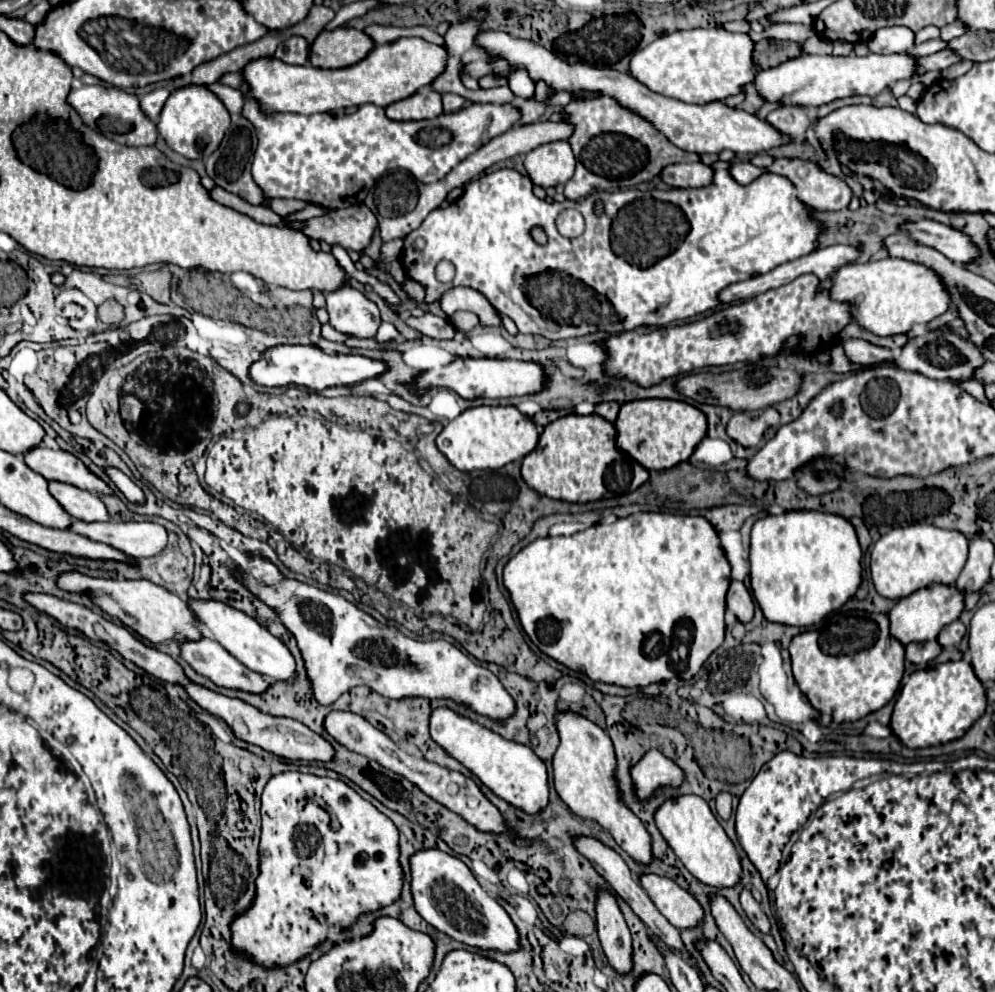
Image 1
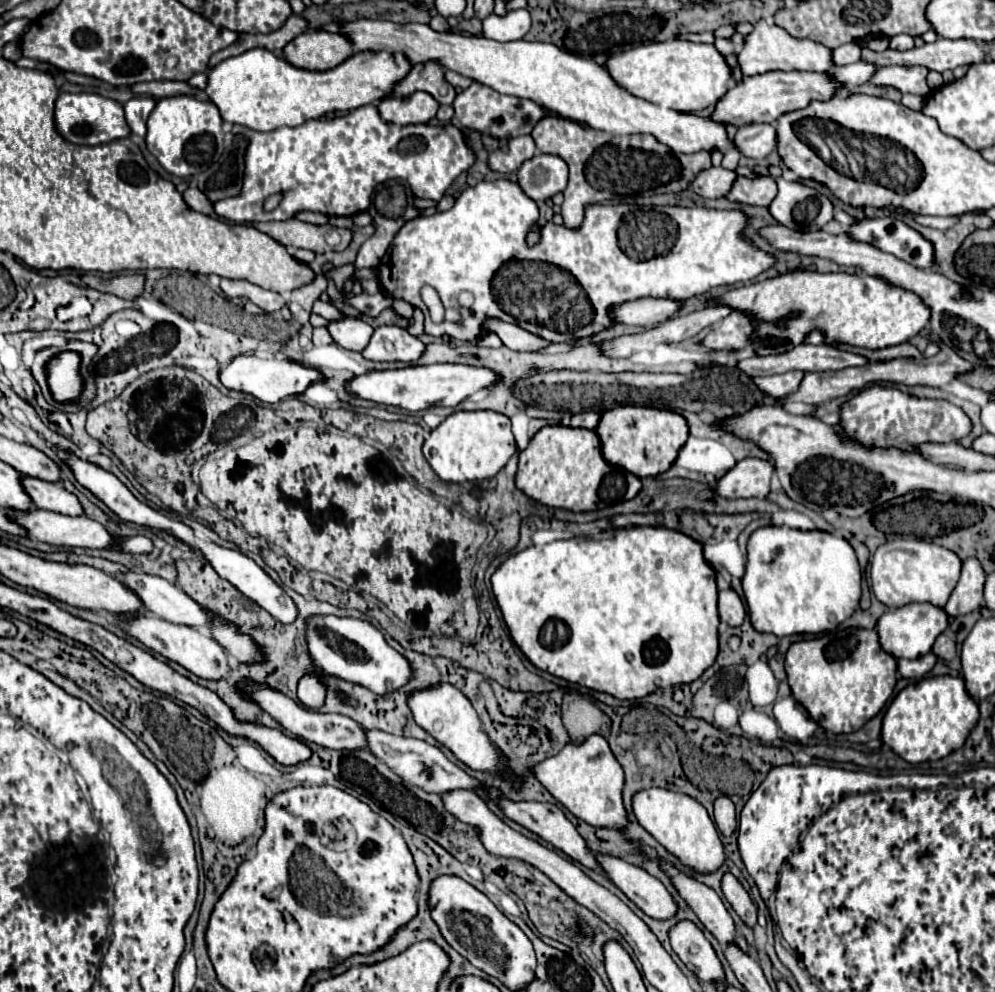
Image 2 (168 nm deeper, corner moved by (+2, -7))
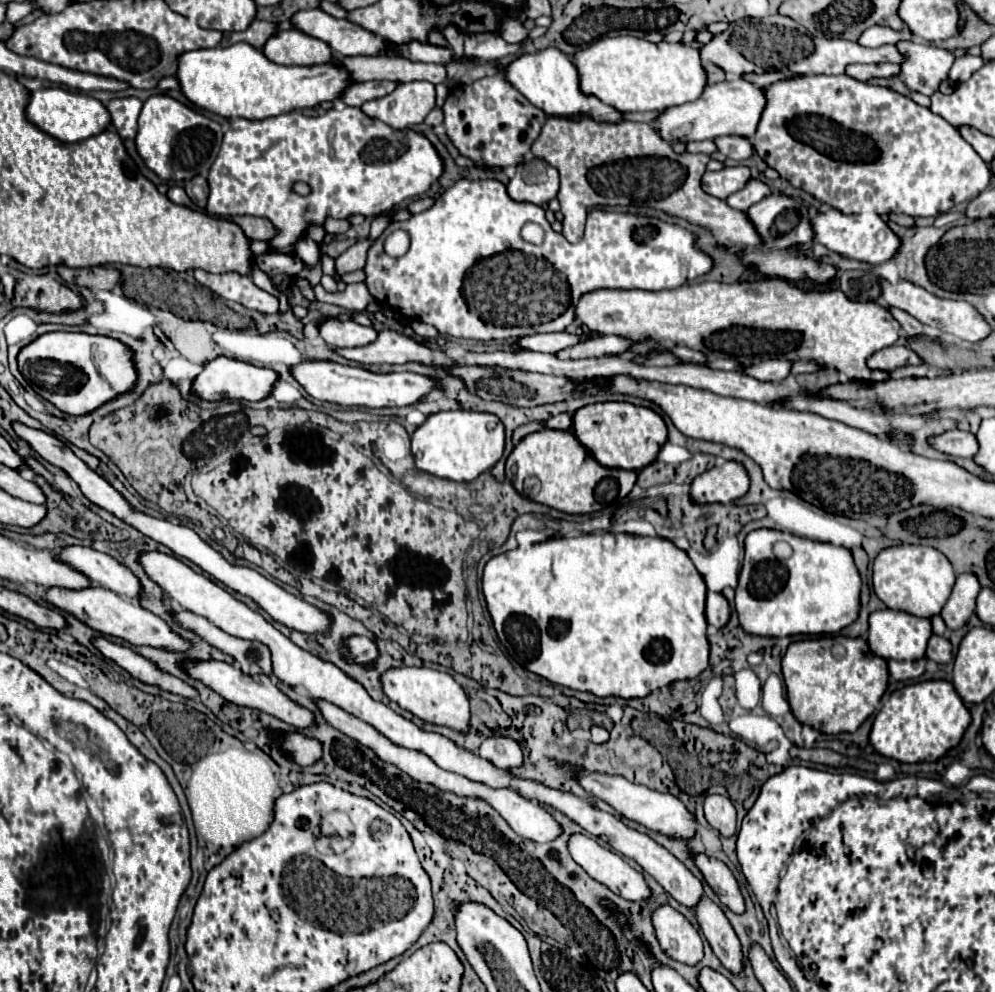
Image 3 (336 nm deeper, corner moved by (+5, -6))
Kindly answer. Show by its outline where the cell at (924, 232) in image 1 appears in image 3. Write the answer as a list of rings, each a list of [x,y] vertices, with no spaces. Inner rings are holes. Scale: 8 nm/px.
[[[829,209],[829,211],[823,211],[823,213],[815,215],[815,219],[811,223],[815,227],[815,239],[823,247],[827,247],[829,251],[839,253],[843,257],[865,261],[865,263],[871,263],[871,265],[893,261],[899,247],[901,247],[901,239],[875,213],[869,213],[869,215],[845,215],[845,213],[837,211],[837,209]]]

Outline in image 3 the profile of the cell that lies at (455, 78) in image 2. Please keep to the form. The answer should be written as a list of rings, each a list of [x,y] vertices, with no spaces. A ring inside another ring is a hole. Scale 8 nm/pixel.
[[[343,57],[339,63],[347,63],[351,71],[355,71],[355,81],[373,81],[373,79],[389,79],[397,83],[407,81],[429,81],[433,85],[447,81],[447,69],[435,63],[411,63],[409,59],[395,57]]]

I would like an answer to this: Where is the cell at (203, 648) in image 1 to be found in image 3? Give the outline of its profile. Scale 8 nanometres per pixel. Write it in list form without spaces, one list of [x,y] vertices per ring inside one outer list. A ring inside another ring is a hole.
[[[51,587],[51,589],[47,589],[45,599],[51,605],[75,615],[79,621],[93,627],[95,631],[99,631],[103,635],[121,637],[121,639],[129,641],[131,645],[149,645],[149,647],[167,649],[167,651],[175,651],[175,653],[189,653],[189,649],[191,649],[191,641],[181,637],[179,633],[175,633],[161,617],[143,609],[137,601],[115,595],[113,591],[107,591],[103,587],[89,587],[89,589],[83,589],[83,591]]]

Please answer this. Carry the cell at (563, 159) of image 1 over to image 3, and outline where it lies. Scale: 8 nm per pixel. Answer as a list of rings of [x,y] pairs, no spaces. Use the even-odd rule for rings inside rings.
[[[539,157],[521,161],[507,185],[507,193],[511,199],[535,205],[545,205],[557,195],[557,191],[559,171]]]

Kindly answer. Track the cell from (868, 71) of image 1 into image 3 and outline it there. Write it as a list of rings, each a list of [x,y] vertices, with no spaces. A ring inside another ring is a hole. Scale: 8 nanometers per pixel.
[[[747,79],[715,83],[709,85],[707,91],[703,91],[703,95],[695,103],[685,103],[683,107],[671,107],[663,111],[657,117],[659,133],[671,143],[675,143],[675,139],[683,139],[685,143],[689,143],[701,139],[715,139],[721,135],[743,135],[751,139],[757,131],[765,105],[765,89]]]

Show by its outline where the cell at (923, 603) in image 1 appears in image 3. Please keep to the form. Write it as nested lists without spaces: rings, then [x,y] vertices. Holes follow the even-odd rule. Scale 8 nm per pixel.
[[[883,609],[883,611],[875,611],[869,617],[869,637],[867,643],[871,647],[871,651],[883,659],[899,659],[899,661],[907,661],[907,659],[921,659],[925,657],[925,647],[927,641],[931,637],[931,621],[923,619],[923,617],[915,617],[911,613],[905,611],[893,611],[893,609]]]

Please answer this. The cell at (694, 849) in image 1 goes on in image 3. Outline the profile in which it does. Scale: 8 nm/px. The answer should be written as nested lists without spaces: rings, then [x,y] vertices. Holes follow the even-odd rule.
[[[581,773],[579,783],[585,791],[591,791],[597,799],[607,801],[615,811],[619,811],[625,819],[637,821],[639,825],[657,831],[661,835],[667,835],[669,839],[681,839],[689,841],[697,833],[697,821],[693,813],[683,805],[681,799],[677,799],[671,793],[659,793],[655,789],[649,789],[645,785],[635,785],[623,777],[607,775],[607,773]]]

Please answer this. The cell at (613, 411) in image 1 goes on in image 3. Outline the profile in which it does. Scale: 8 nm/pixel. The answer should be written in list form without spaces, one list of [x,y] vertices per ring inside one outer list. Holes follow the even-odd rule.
[[[561,413],[557,417],[551,417],[547,421],[547,427],[549,429],[563,429],[563,431],[571,431],[573,429],[573,415],[569,413]]]

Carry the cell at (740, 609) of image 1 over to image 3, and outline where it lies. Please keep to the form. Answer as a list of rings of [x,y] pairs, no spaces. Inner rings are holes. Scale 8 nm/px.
[[[707,593],[707,607],[705,607],[705,615],[707,615],[707,623],[713,627],[725,627],[729,617],[731,617],[731,609],[729,609],[729,601],[721,595],[721,593]]]

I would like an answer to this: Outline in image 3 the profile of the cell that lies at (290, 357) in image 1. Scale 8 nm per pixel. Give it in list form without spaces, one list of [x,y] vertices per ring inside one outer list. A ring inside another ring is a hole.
[[[217,357],[211,363],[205,365],[203,373],[195,377],[195,387],[193,393],[197,393],[201,399],[207,401],[219,401],[219,399],[245,399],[245,401],[261,401],[271,395],[275,381],[279,375],[273,369],[265,367],[255,367],[247,361],[239,359],[229,359],[229,357]]]

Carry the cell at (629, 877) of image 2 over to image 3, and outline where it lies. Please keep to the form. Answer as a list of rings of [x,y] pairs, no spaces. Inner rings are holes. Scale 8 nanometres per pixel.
[[[571,835],[569,839],[569,851],[573,855],[573,859],[593,877],[597,879],[599,883],[607,885],[615,895],[623,897],[623,899],[629,899],[629,901],[645,901],[651,897],[651,889],[645,881],[645,877],[635,871],[627,861],[623,861],[617,853],[613,853],[611,849],[605,849],[601,847],[597,841],[593,841],[591,837],[585,837],[585,835]]]

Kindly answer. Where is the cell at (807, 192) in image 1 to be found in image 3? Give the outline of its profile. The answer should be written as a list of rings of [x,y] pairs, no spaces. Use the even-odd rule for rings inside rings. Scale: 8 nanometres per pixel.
[[[771,193],[765,199],[761,199],[759,203],[755,203],[753,207],[749,207],[747,215],[755,223],[759,235],[763,235],[765,249],[747,249],[743,253],[743,257],[747,263],[753,263],[761,275],[789,279],[789,281],[799,281],[803,277],[809,277],[819,283],[827,283],[835,277],[835,269],[831,265],[823,265],[823,263],[809,259],[809,255],[811,255],[809,247],[811,247],[811,241],[815,235],[813,235],[813,227],[811,227],[811,217],[807,215],[807,207],[799,199],[783,195],[783,193]],[[793,211],[797,211],[801,215],[789,219],[789,213],[793,213]],[[795,243],[801,245],[805,253],[799,253],[797,257],[793,257],[791,245],[795,245]]]

